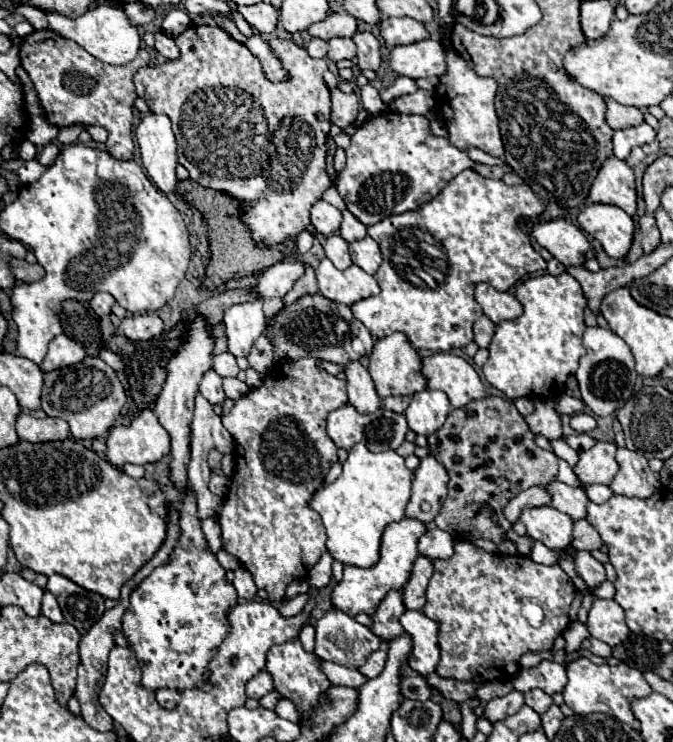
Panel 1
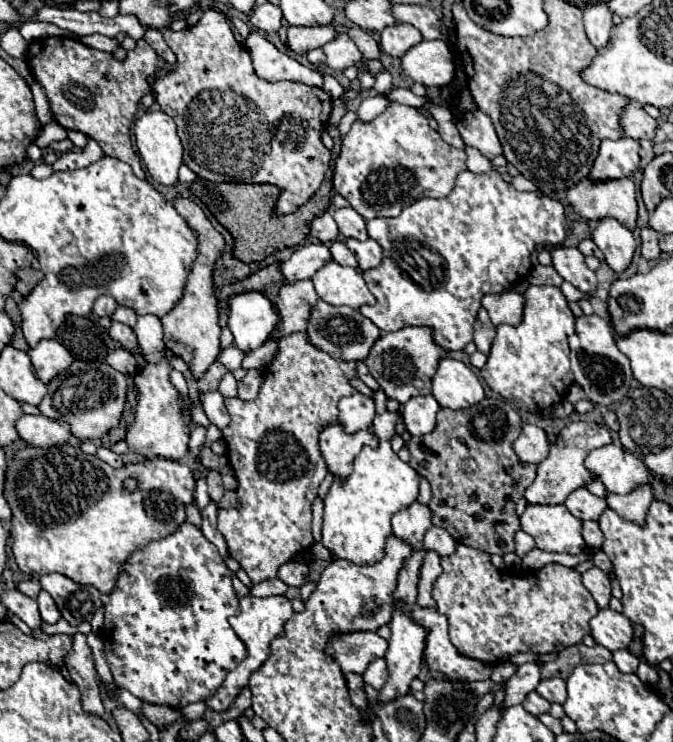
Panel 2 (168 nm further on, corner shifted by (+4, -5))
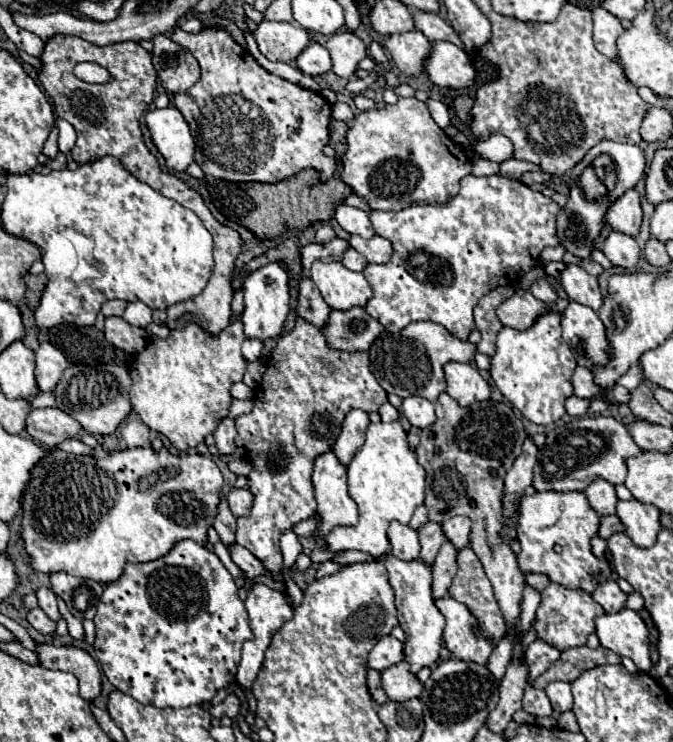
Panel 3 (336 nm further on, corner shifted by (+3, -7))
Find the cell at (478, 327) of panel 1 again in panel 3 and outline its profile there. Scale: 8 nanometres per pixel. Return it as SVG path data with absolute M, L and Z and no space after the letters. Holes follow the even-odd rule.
M497 287L491 293L487 293L485 297L481 297L479 303L475 305L475 325L477 325L477 331L481 333L477 351L487 357L495 355L495 339L503 327L495 315L495 309L499 303L509 299L513 293L515 293L513 287Z

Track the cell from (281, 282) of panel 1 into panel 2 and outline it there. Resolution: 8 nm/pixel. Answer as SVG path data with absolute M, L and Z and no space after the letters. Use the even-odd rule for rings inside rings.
M322 243L300 245L288 261L282 263L282 273L288 283L296 283L302 279L310 279L320 267L332 261L330 247Z

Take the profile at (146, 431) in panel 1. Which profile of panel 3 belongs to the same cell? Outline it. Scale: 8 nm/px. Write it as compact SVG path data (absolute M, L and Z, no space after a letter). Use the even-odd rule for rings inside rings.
M239 319L223 329L219 337L211 337L195 323L187 323L183 331L171 331L169 339L151 337L147 349L135 355L129 367L133 379L129 397L135 413L177 451L195 449L205 435L215 431L219 419L229 413L229 389L243 379L247 367L241 355L243 341L243 325L239 325Z

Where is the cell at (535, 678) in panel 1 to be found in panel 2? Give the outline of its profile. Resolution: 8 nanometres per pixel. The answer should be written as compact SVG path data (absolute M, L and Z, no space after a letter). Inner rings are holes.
M546 679L540 681L536 691L550 703L560 703L564 705L566 701L566 681L564 679Z

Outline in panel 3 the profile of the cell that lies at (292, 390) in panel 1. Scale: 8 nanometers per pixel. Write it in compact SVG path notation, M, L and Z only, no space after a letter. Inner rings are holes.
M297 319L293 331L283 333L277 339L277 347L271 353L265 377L267 381L261 383L255 391L253 411L235 419L235 445L245 451L245 457L253 465L253 471L247 475L247 489L255 497L251 513L247 517L237 517L235 543L249 549L267 571L281 571L281 535L285 531L291 531L293 525L297 525L299 521L313 517L317 511L315 489L311 483L315 457L335 445L343 417L351 409L363 409L367 413L373 413L379 409L381 403L387 401L387 393L369 371L367 353L339 353L329 349L321 329L303 319Z

